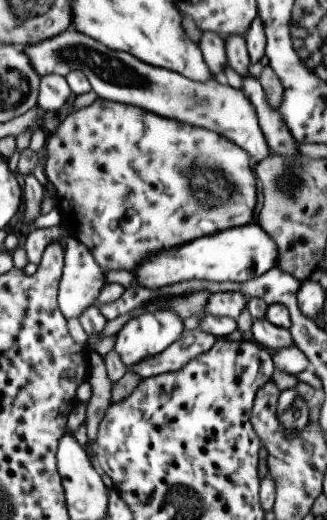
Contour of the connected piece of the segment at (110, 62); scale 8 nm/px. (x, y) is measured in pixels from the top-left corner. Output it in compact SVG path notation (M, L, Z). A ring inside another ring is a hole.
M73 28L37 42L20 47L31 59L32 67L40 78L51 73L65 76L69 71L78 69L86 74L98 98L141 107L165 118L215 131L244 149L253 165L270 155L254 106L241 89L232 88L222 78L209 79L204 83L192 81L175 71L144 63L124 51L105 47Z

